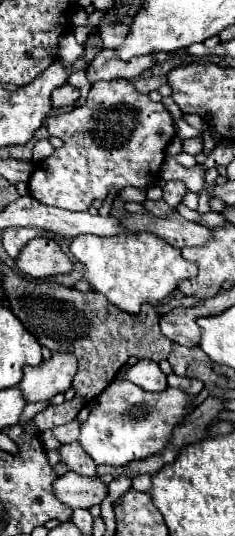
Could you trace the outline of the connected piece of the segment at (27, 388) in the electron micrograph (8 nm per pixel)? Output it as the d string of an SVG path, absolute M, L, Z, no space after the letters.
M53 354L39 366L25 366L19 390L27 404L49 402L53 396L71 388L77 360L69 354Z

